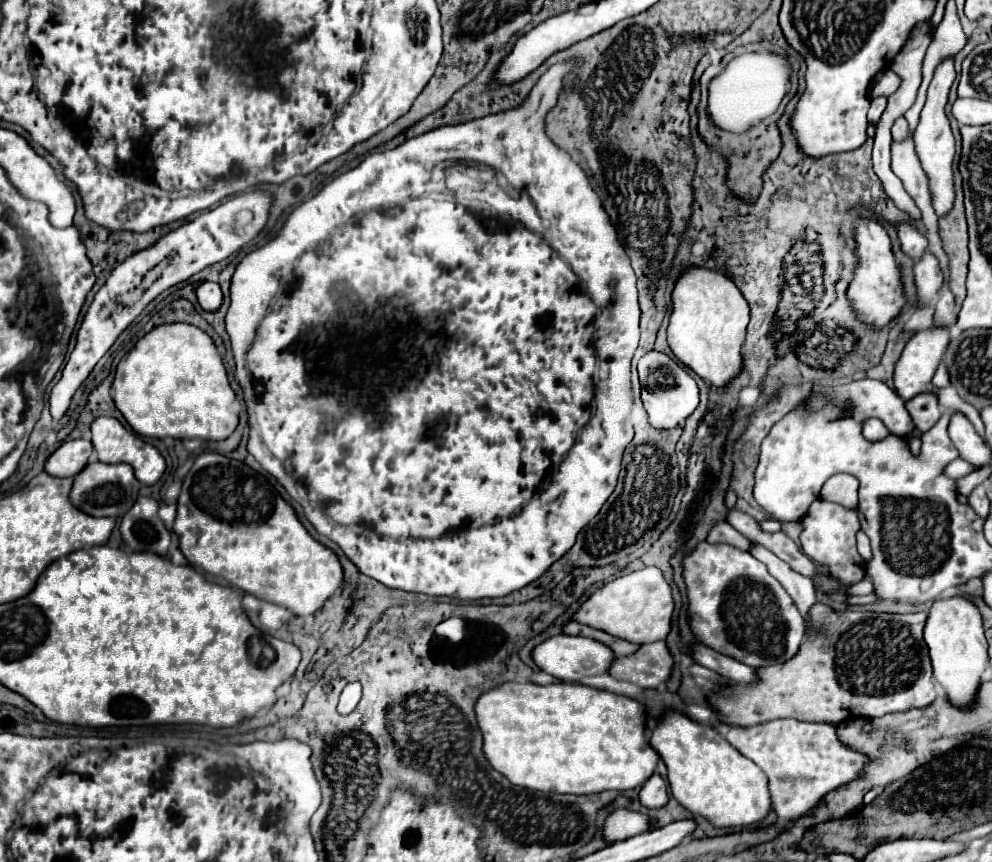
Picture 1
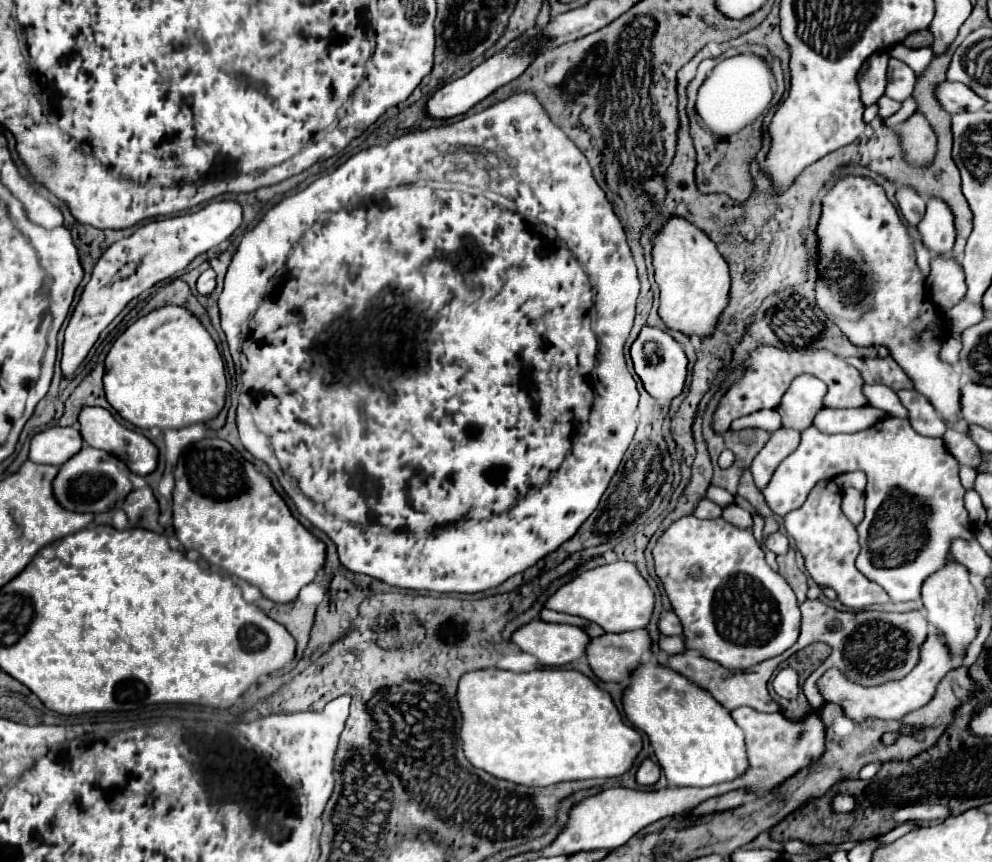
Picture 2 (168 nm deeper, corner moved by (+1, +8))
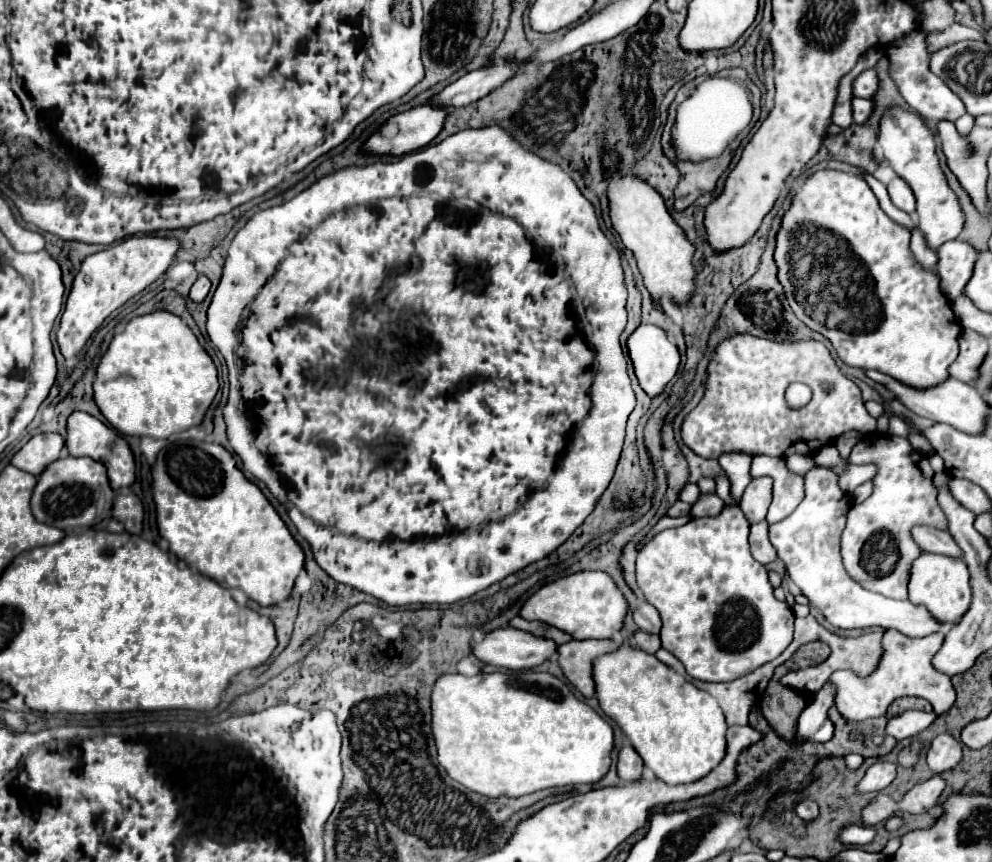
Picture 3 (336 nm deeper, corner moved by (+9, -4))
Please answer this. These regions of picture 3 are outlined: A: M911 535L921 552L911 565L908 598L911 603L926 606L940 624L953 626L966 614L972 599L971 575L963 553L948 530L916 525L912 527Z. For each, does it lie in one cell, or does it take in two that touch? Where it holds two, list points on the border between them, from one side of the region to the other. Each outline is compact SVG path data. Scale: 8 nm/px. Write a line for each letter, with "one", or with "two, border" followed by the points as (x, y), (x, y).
A: two, border (921, 551), (925, 550), (962, 558)

